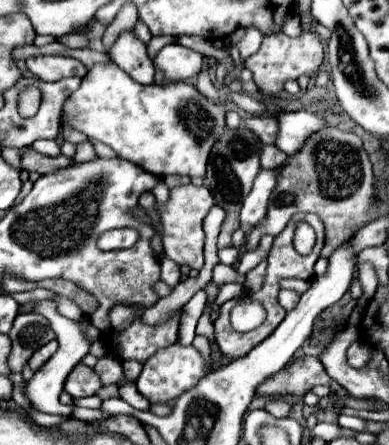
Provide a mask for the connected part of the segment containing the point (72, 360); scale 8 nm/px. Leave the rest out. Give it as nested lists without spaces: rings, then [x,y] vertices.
[[[40,301],[36,303],[36,311],[42,313],[48,321],[50,321],[50,327],[52,331],[56,333],[56,341],[60,343],[58,349],[50,359],[48,363],[34,373],[32,379],[26,383],[26,395],[30,399],[30,405],[38,411],[44,411],[44,413],[52,413],[52,415],[64,415],[64,417],[70,417],[72,411],[74,411],[74,405],[62,405],[59,401],[59,394],[64,390],[64,382],[73,370],[90,351],[90,345],[92,345],[92,339],[86,335],[86,327],[90,325],[88,317],[82,317],[80,321],[72,321],[72,319],[66,319],[62,317],[50,301]]]

